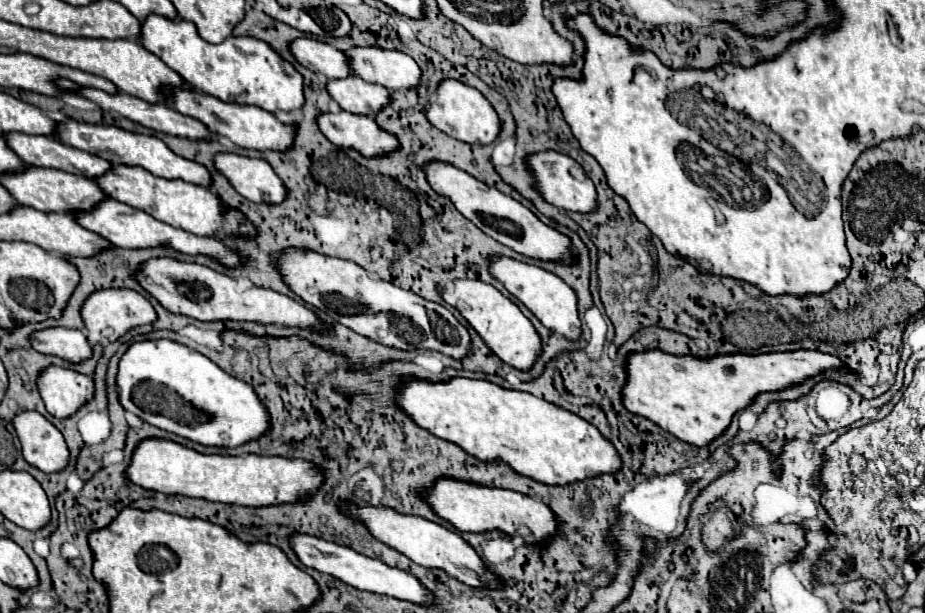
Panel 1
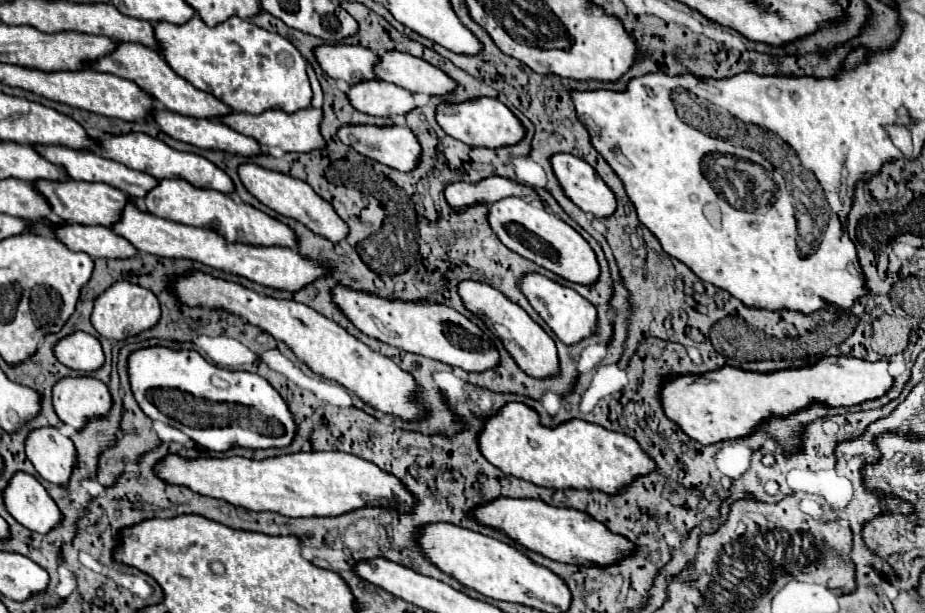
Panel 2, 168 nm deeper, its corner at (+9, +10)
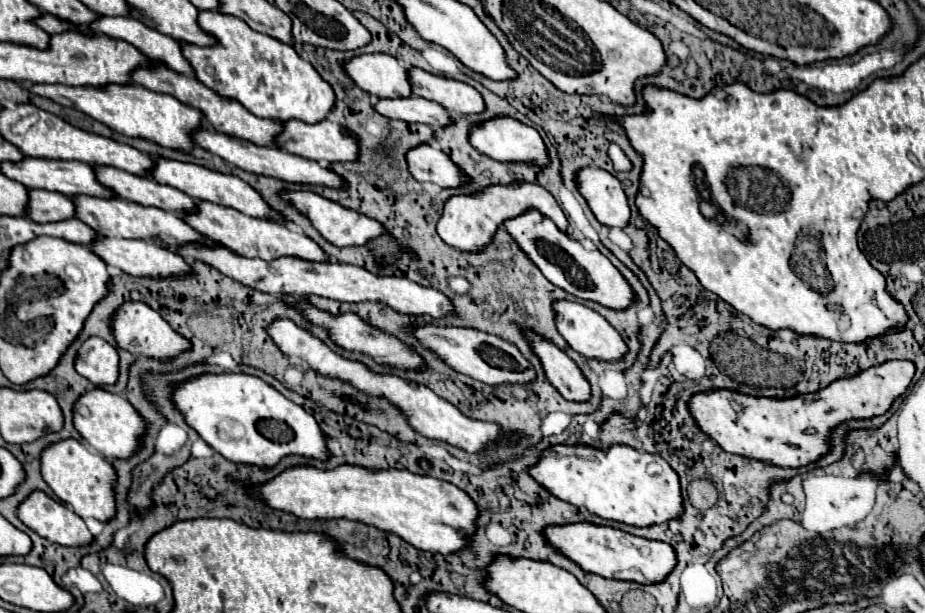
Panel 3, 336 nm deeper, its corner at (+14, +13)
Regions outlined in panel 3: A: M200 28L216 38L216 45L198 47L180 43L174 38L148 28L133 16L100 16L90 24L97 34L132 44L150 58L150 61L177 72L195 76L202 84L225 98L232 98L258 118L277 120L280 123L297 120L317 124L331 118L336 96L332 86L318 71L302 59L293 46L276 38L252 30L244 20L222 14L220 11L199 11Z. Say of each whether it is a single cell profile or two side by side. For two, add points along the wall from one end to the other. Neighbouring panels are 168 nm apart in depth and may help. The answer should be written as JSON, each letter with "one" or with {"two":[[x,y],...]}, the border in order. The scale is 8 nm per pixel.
{"A":{"two":[[181,43],[183,56],[190,64],[195,75]]}}

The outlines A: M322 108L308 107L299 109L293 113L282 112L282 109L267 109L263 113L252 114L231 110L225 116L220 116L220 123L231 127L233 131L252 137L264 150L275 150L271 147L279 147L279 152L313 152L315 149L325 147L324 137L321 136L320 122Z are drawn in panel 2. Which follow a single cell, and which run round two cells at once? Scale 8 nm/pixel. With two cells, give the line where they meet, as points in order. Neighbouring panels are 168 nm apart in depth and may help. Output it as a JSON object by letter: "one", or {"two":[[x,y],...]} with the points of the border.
{"A":"one"}

